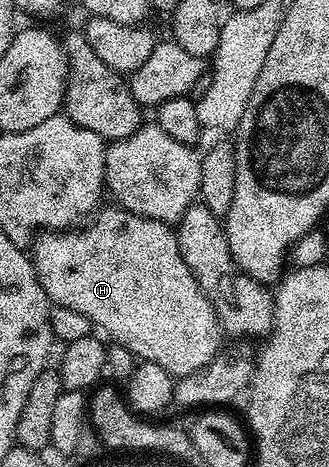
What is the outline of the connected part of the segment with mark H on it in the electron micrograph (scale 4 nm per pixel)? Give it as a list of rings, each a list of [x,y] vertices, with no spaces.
[[[115,205],[115,207],[108,208],[107,211],[105,209],[99,210],[89,222],[79,226],[77,229],[41,232],[32,244],[32,262],[38,274],[40,285],[44,289],[46,296],[50,298],[53,306],[73,309],[76,313],[84,313],[84,317],[88,317],[88,321],[95,328],[102,327],[103,333],[101,332],[101,334],[103,336],[111,335],[112,338],[110,339],[115,344],[123,346],[124,349],[130,350],[135,360],[151,363],[152,365],[160,365],[160,369],[167,371],[171,377],[181,377],[204,369],[223,350],[222,339],[224,340],[224,332],[222,324],[218,322],[218,315],[212,309],[206,294],[200,289],[192,269],[188,269],[188,265],[180,253],[180,245],[178,244],[175,228],[169,223],[161,223],[155,219],[140,217],[136,213]]]

